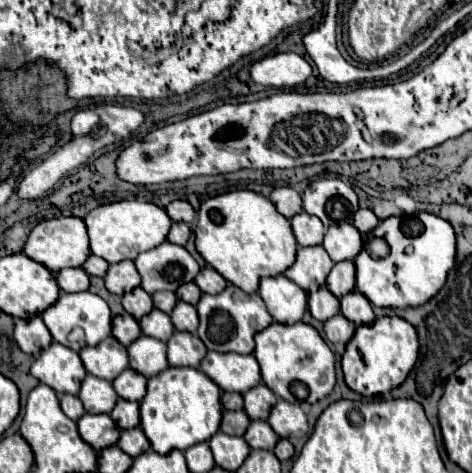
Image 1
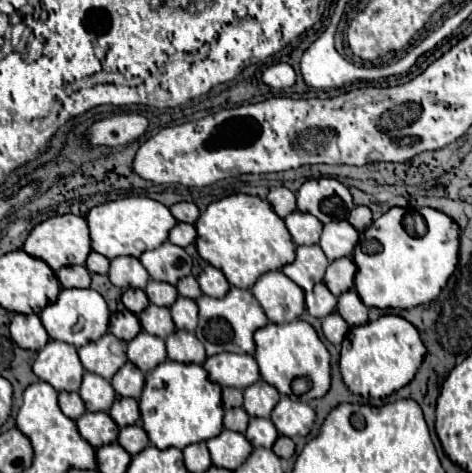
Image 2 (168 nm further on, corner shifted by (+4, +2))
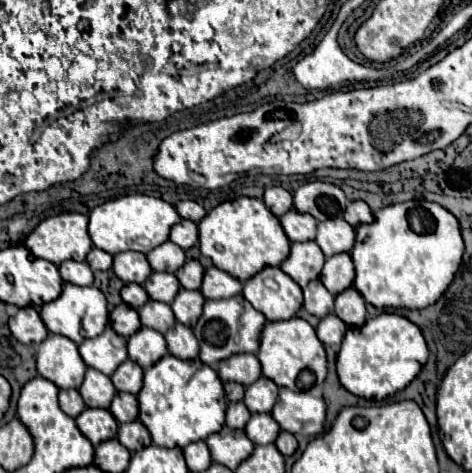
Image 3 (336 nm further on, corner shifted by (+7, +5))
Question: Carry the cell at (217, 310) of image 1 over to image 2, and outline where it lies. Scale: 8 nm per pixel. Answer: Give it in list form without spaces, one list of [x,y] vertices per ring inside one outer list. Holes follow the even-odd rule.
[[[231,288],[223,298],[211,298],[211,296],[201,296],[201,322],[197,326],[195,336],[203,342],[207,356],[219,354],[219,352],[237,352],[237,354],[253,354],[255,342],[253,334],[255,330],[263,328],[267,324],[267,316],[259,302],[253,298],[249,290],[241,288]]]

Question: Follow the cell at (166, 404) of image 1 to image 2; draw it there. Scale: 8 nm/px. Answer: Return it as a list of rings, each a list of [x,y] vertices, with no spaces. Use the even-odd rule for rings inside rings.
[[[165,360],[147,374],[143,394],[139,398],[141,424],[147,430],[149,440],[159,448],[181,448],[215,438],[223,430],[223,404],[221,386],[207,378],[203,366],[179,364]]]

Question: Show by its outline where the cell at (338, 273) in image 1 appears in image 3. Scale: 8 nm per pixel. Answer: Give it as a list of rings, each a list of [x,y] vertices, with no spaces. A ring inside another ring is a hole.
[[[340,253],[340,255],[326,259],[326,265],[320,273],[320,281],[324,283],[324,287],[332,295],[338,295],[340,291],[352,287],[352,283],[354,283],[354,263],[352,263],[350,255]]]

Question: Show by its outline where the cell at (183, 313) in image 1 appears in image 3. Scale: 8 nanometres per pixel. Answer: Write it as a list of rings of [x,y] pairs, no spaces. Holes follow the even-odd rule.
[[[180,289],[176,299],[172,301],[172,311],[176,315],[176,319],[188,327],[194,327],[196,321],[202,315],[202,305],[204,305],[204,295],[200,291],[188,291],[188,289]]]

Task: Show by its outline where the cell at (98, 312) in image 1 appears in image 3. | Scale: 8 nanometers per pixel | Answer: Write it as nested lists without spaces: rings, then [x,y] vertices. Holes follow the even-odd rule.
[[[64,283],[60,297],[54,299],[52,303],[46,303],[40,309],[40,317],[44,319],[44,325],[48,327],[50,333],[58,333],[58,335],[72,339],[74,343],[80,343],[84,339],[100,335],[106,329],[108,303],[106,303],[104,293],[92,285],[90,287],[76,287],[72,283]]]

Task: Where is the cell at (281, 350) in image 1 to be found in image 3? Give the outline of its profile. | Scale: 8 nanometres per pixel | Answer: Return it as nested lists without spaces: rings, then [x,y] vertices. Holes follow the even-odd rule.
[[[300,317],[266,323],[262,331],[260,351],[256,355],[262,363],[262,373],[280,387],[296,389],[296,377],[304,369],[310,369],[316,375],[318,385],[322,385],[327,376],[327,356],[324,345],[316,337],[316,331],[312,329],[312,325]]]

